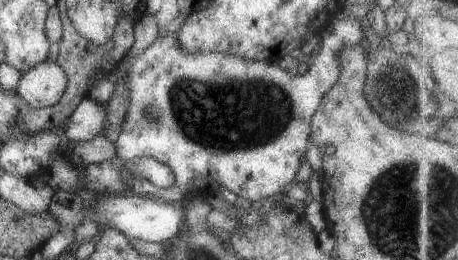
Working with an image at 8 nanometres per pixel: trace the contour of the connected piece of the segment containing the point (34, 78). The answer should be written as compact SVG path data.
M46 60L22 72L16 92L30 107L52 107L60 102L67 84L64 70L57 62Z

